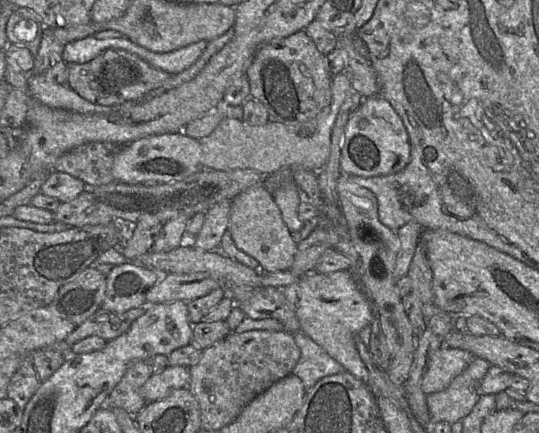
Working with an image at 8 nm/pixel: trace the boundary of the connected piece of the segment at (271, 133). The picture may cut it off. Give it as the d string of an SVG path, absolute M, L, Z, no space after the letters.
M345 71L332 77L331 103L317 117L315 130L310 135L303 135L279 122L269 121L264 125L254 126L243 120L226 117L226 107L229 105L222 102L209 114L188 123L180 132L200 141L201 168L204 169L252 169L270 175L284 168L302 167L319 172L328 161L332 130L351 89L351 79Z

